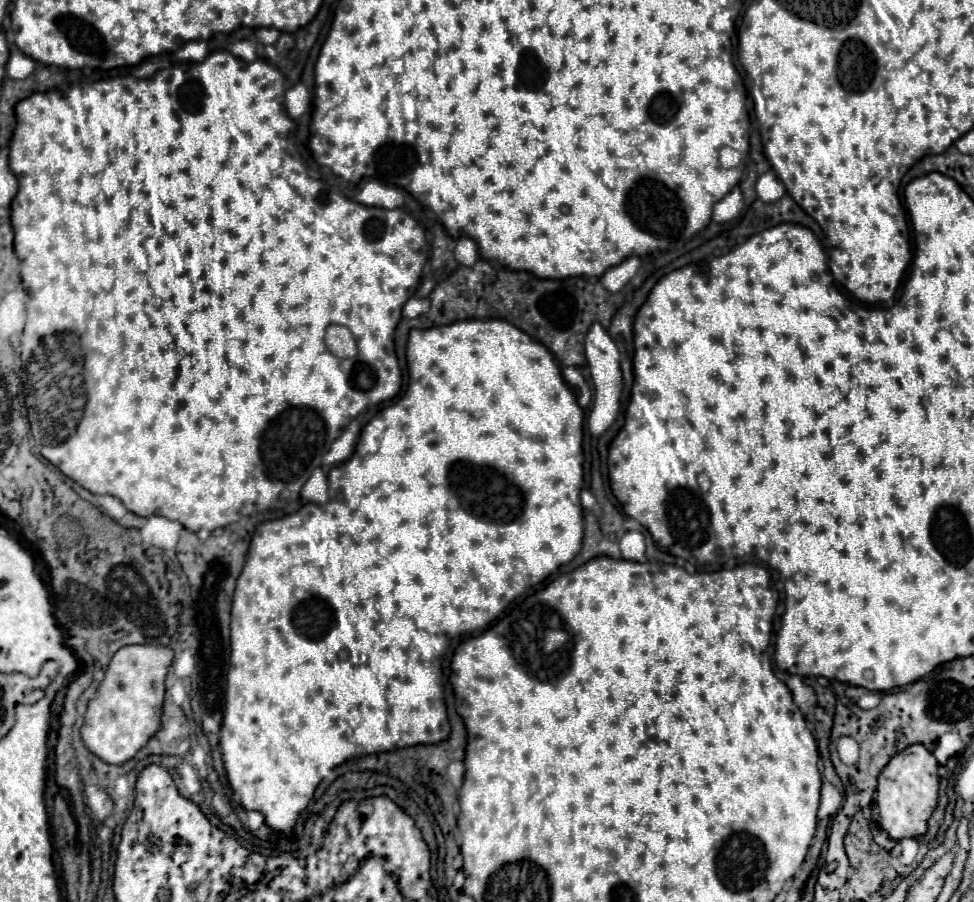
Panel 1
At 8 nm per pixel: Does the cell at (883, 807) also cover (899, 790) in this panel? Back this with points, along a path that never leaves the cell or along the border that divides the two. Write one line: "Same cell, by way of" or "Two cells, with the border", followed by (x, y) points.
Same cell, by way of (892, 799)

